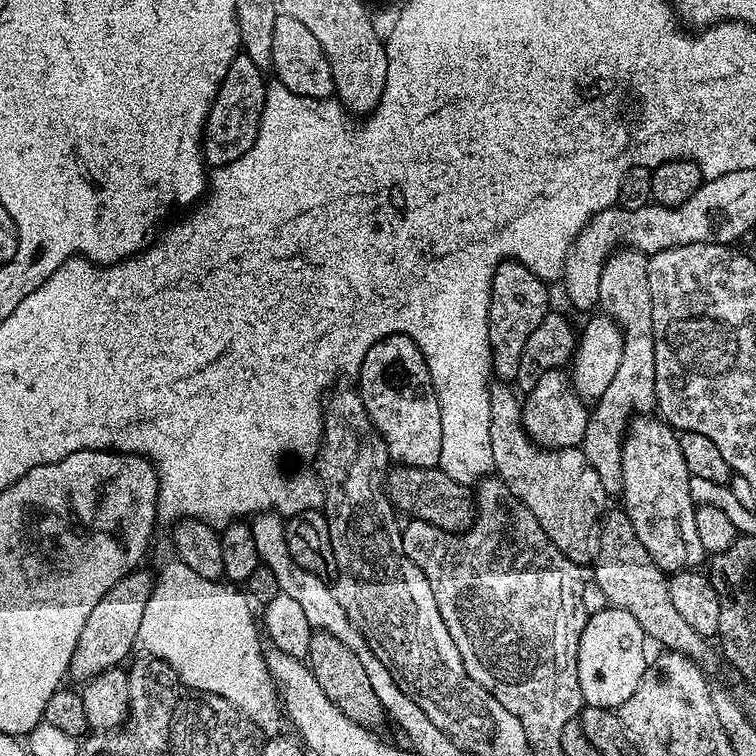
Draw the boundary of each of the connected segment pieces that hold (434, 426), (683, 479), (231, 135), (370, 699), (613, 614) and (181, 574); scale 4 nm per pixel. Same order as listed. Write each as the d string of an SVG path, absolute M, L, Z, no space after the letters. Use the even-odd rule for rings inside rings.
M381 336L380 341L374 346L370 346L370 351L366 353L366 358L362 362L358 373L358 391L362 402L366 406L369 416L372 417L372 426L375 431L379 432L380 436L386 442L388 447L388 455L397 465L406 468L435 468L439 462L439 455L441 453L442 445L442 414L440 413L440 403L436 397L436 391L432 385L432 379L430 378L430 370L426 366L424 361L424 353L417 346L417 344L409 338L409 336Z
M652 414L635 417L624 433L622 510L630 518L630 526L634 526L634 534L638 534L647 553L667 574L699 569L706 559L702 541L698 539L698 526L694 523L697 505L690 498L688 478L680 437L672 425Z
M238 54L234 62L230 62L230 70L226 70L226 78L222 78L220 89L204 123L202 155L205 165L221 168L242 158L242 154L246 154L246 150L254 146L264 109L264 76L265 69L254 66L254 61L246 55Z
M313 631L306 663L314 678L318 678L322 694L326 694L326 698L330 698L330 702L334 702L334 706L346 714L346 718L371 730L379 729L379 724L385 723L386 713L378 702L378 694L374 694L374 686L370 686L366 666L358 662L358 654L354 654L350 646L346 646L339 638L334 638L334 634Z
M609 606L600 613L589 615L578 642L578 686L582 686L582 698L587 707L618 710L626 698L638 690L638 682L642 682L644 673L650 667L650 660L644 657L644 644L646 637L642 627L626 610Z
M179 562L171 563L160 573L155 573L152 593L138 629L137 645L147 655L166 661L176 672L181 684L226 698L226 702L230 702L241 714L252 719L261 733L279 733L280 720L282 724L282 700L264 661L264 648L258 636L258 620L257 617L256 620L252 617L253 605L249 597L239 587L198 578L198 574L190 570L190 566Z

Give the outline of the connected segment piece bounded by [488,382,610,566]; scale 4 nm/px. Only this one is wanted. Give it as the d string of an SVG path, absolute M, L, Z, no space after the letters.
M508 382L489 383L490 390L490 454L495 475L500 477L501 482L538 518L538 526L546 530L546 538L566 554L575 564L584 566L594 556L594 533L609 507L610 497L608 491L602 486L598 474L594 474L594 466L586 458L583 447L578 448L541 448L534 444L526 434L522 414L522 404L514 391L513 385Z

